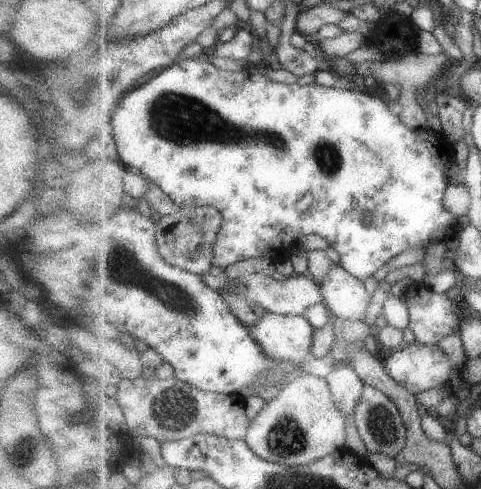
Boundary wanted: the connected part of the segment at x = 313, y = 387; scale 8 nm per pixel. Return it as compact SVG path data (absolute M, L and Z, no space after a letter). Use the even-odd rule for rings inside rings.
M308 374L291 382L276 400L261 410L245 440L261 458L298 468L343 449L348 438L346 426L346 416L334 402L328 378Z

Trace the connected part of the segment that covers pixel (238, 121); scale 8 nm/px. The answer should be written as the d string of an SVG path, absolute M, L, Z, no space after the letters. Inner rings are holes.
M204 57L184 58L176 66L164 70L148 84L144 84L132 93L126 95L122 104L118 106L113 117L113 132L110 150L119 157L128 168L143 173L150 178L154 184L158 184L172 200L179 206L216 206L224 214L224 224L218 232L216 248L214 248L214 265L216 267L228 268L244 258L256 258L266 256L268 250L282 252L282 232L292 242L297 242L300 236L309 234L324 236L339 252L341 263L348 272L357 278L365 280L374 275L384 264L392 258L400 256L406 250L427 249L430 244L446 242L450 238L462 235L463 227L460 226L460 216L454 216L444 203L446 192L448 192L447 171L454 165L456 146L452 146L443 134L426 127L414 129L402 122L402 118L393 110L393 106L386 104L384 98L372 96L358 90L340 90L340 88L328 88L312 83L307 86L300 84L282 84L270 80L266 74L260 74L256 68L247 66L241 72L226 72L216 68ZM371 212L372 222L364 224L364 213Z

